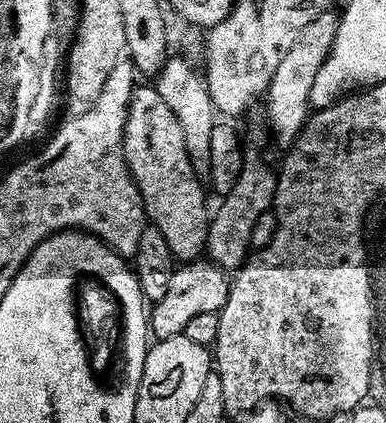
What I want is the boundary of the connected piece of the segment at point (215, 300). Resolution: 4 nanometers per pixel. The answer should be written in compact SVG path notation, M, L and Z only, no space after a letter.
M207 258L180 263L172 271L169 278L169 290L165 290L165 296L150 305L150 335L155 340L182 336L189 318L194 318L196 314L219 313L225 306L231 289L228 277L223 276L226 276L224 269L218 264L211 263Z

